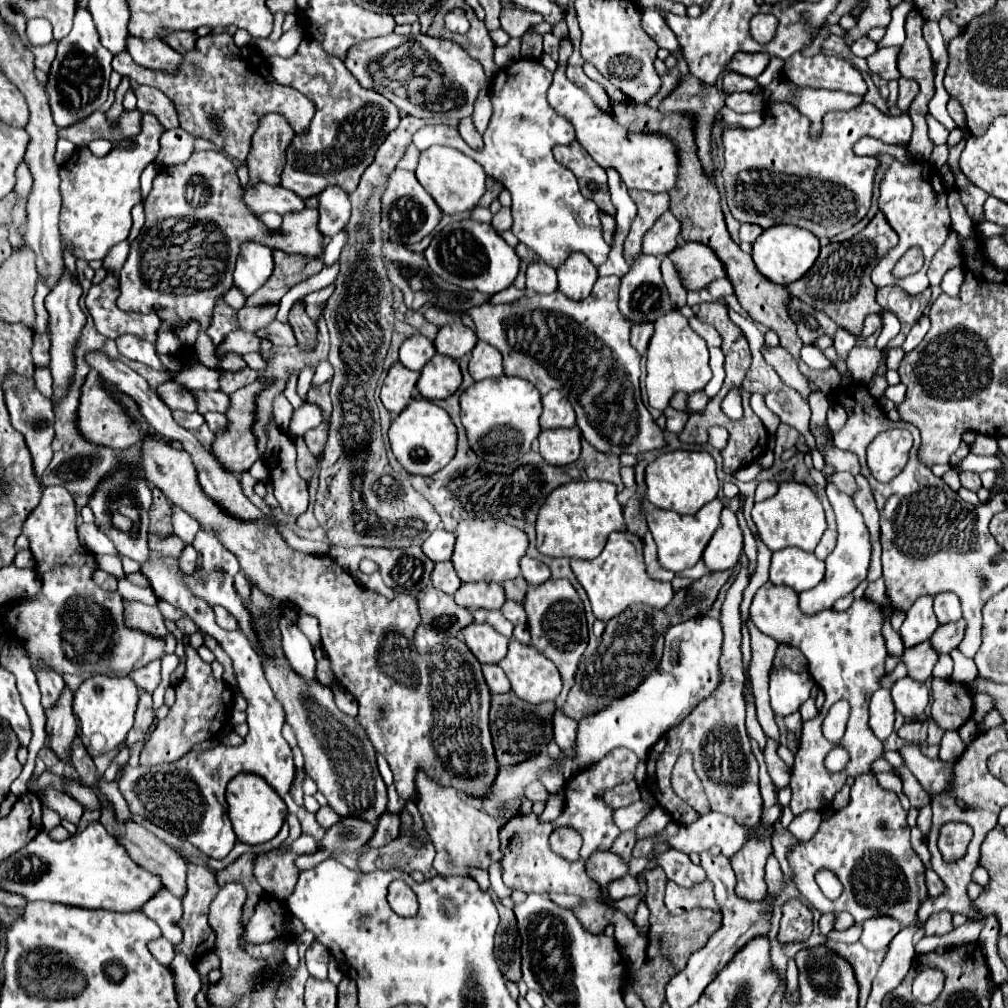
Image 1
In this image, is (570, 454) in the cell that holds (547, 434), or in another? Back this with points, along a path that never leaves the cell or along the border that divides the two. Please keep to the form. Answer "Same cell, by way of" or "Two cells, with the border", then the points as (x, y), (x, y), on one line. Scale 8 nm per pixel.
Same cell, by way of (559, 445)

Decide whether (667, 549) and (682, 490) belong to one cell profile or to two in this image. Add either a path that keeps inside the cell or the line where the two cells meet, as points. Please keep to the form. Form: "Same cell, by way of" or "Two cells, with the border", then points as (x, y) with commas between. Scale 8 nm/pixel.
Two cells, with the border (648, 505), (658, 509), (676, 511), (680, 515), (697, 515), (704, 505), (717, 498)

